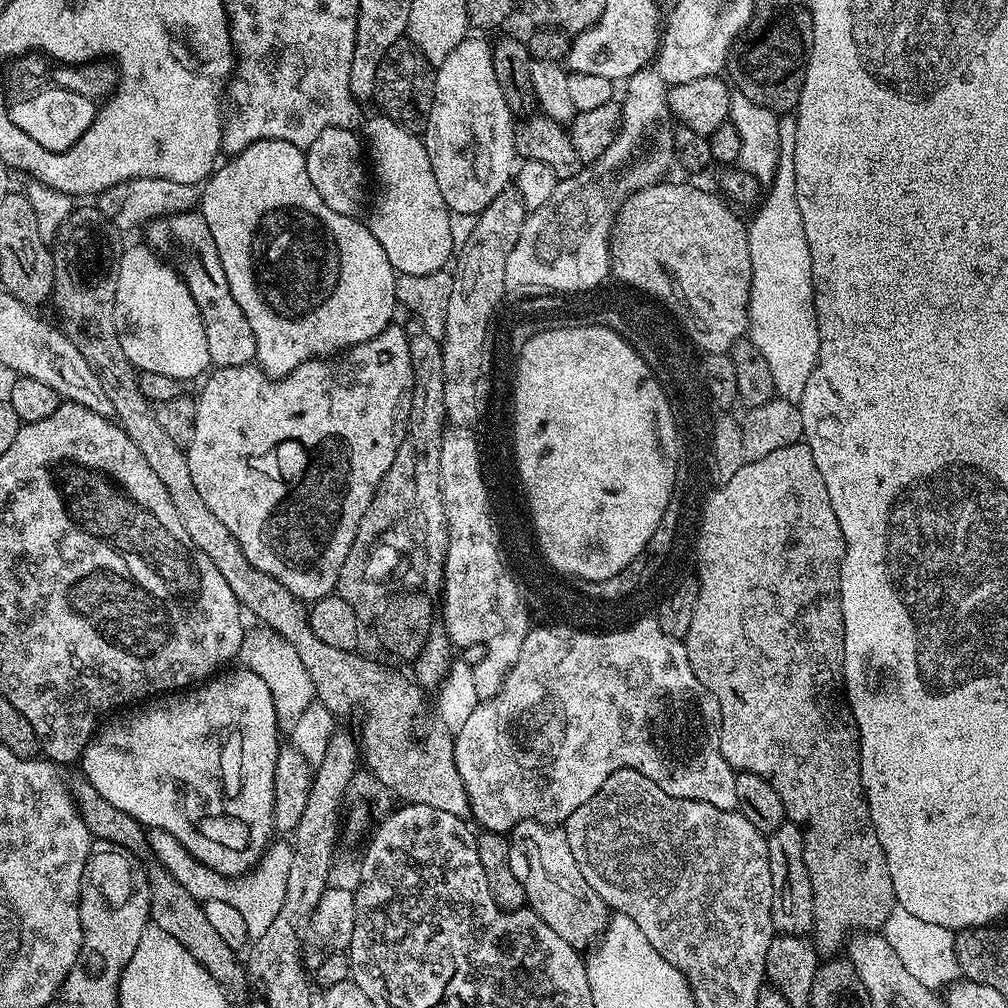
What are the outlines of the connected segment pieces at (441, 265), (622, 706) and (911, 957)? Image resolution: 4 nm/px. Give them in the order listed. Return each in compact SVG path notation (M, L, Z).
M375 115L369 120L367 117L362 124L374 177L374 199L366 216L368 229L378 238L378 246L386 250L390 266L399 275L430 274L447 269L454 256L450 238L452 213L446 206L446 198L442 198L442 190L438 190L438 178L434 178L434 166L430 166L430 154L426 154L423 139L388 116Z
M569 598L562 600L560 610L556 610L556 614L554 614L553 632L550 632L550 614L538 614L538 612L530 614L530 622L525 623L524 637L521 637L523 643L518 662L514 664L505 681L502 682L498 694L494 694L494 698L489 700L481 700L476 705L474 714L470 714L470 718L463 724L462 730L458 730L454 734L456 741L454 762L458 766L458 774L462 776L464 789L468 795L471 819L473 821L476 819L481 824L479 826L481 829L505 834L511 833L512 829L523 820L533 820L549 826L563 825L564 821L570 818L570 814L574 814L574 810L578 810L578 806L590 802L590 798L594 798L594 794L598 794L598 790L606 782L606 778L610 778L610 774L623 768L633 768L646 774L646 778L650 778L650 782L662 786L662 790L666 790L666 794L670 794L674 798L710 802L710 806L718 806L724 810L735 809L738 802L738 793L734 791L736 772L726 762L726 758L722 758L718 698L714 698L714 694L710 694L710 690L706 690L706 686L702 686L702 682L698 682L698 678L694 678L694 670L690 670L690 658L686 654L686 650L682 649L680 652L680 674L670 674L672 696L662 696L668 686L650 684L650 682L656 682L658 678L650 680L648 674L644 674L644 678L642 678L642 674L630 674L630 668L628 668L630 664L626 664L626 632L623 635L609 636L610 632L606 630L602 638L602 634L598 634L598 630L584 628L586 622L576 619L576 616L578 613L574 601Z
M897 907L890 914L890 918L886 918L882 935L886 938L886 942L890 942L894 954L898 954L902 966L906 966L906 970L910 970L910 974L918 978L922 986L944 990L957 983L960 967L956 957L956 938L953 929L934 926L934 922L914 918L914 914Z

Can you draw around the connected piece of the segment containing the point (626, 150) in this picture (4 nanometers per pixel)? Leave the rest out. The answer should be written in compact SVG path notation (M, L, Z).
M655 67L643 68L626 81L628 89L622 99L620 131L614 142L606 146L604 168L630 168L628 176L636 182L661 183L676 164L674 154L674 117L668 105L669 85L664 83Z

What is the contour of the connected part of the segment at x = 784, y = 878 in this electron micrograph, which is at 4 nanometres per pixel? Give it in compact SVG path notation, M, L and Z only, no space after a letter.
M786 822L767 833L770 878L774 882L772 926L781 936L808 936L813 931L814 890L804 861L804 832L800 825Z

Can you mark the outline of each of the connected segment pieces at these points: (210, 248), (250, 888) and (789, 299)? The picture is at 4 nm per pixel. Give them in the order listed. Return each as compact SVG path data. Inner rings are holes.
M196 210L159 216L147 223L146 231L147 247L161 250L168 244L167 259L174 262L200 311L212 364L216 368L229 368L253 363L256 358L254 330L250 330L242 306L230 294L230 282L226 282L226 270L222 270L222 258L218 258L218 246L214 246L206 218Z
M153 828L147 833L148 846L155 863L163 864L182 886L190 890L190 894L197 900L205 902L217 900L218 902L228 902L230 906L236 907L241 911L246 920L253 937L266 934L270 922L278 915L278 910L282 910L282 902L286 898L286 877L290 875L292 865L292 845L285 842L273 843L264 854L264 859L252 869L251 872L239 877L238 882L227 876L218 875L212 868L207 868L201 860L196 860L181 846L178 838L161 828Z
M788 114L780 120L780 157L771 184L767 185L760 209L753 220L747 221L750 242L750 262L752 281L750 282L750 302L748 303L747 335L758 346L758 351L766 358L770 374L774 377L777 397L781 400L799 402L810 374L818 362L818 318L814 306L814 286L812 285L812 263L810 246L806 246L806 230L802 226L802 213L798 210L798 186L794 182L794 134L796 117Z

